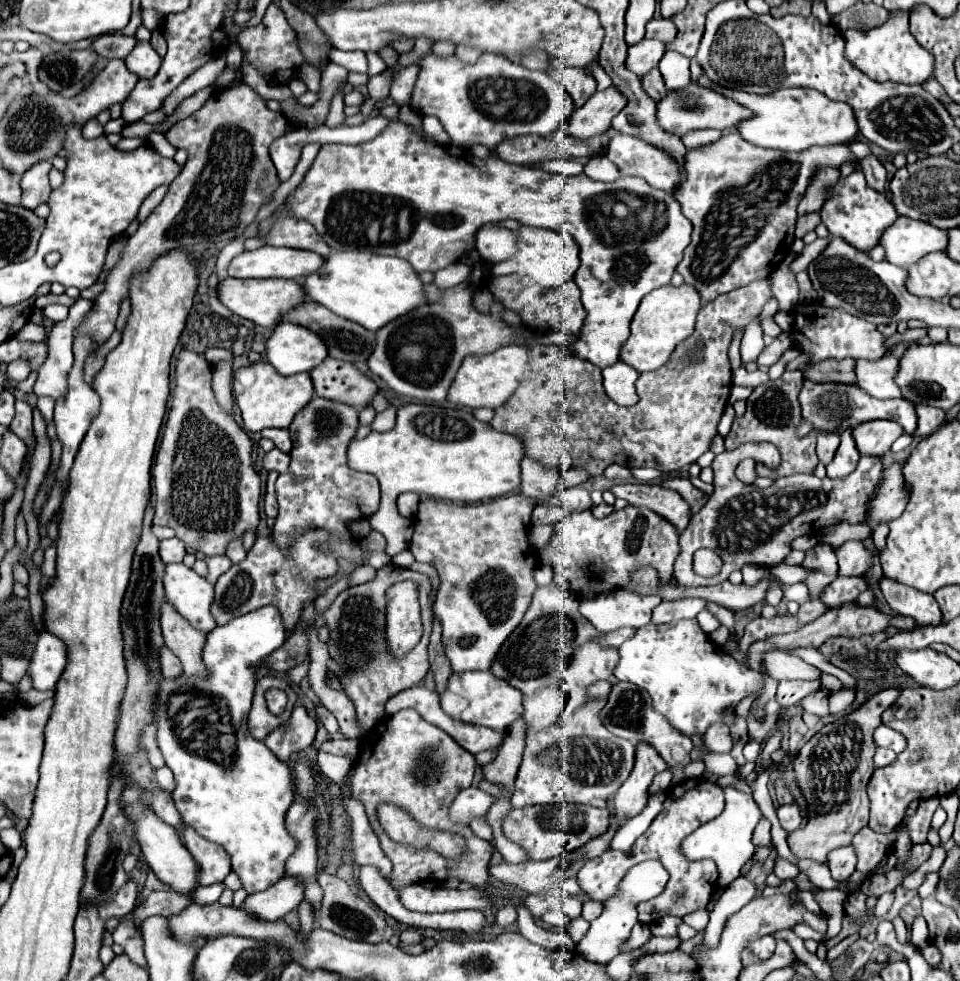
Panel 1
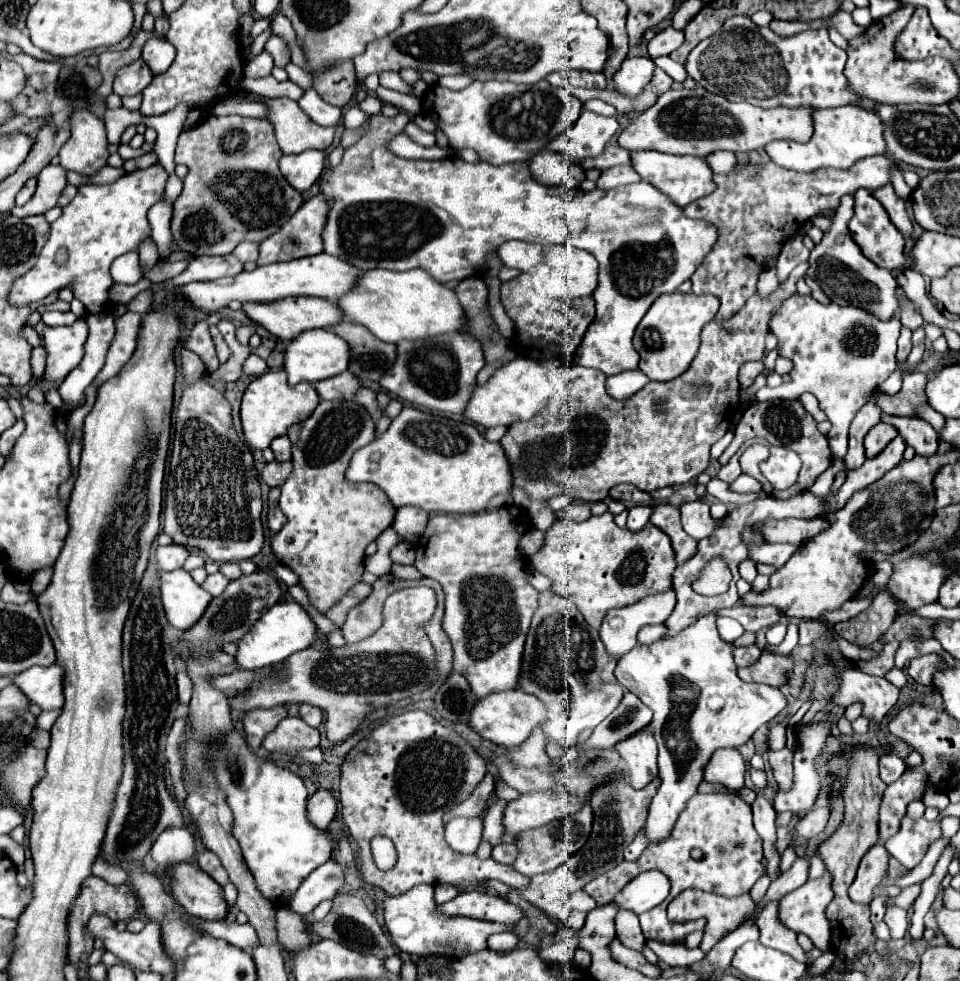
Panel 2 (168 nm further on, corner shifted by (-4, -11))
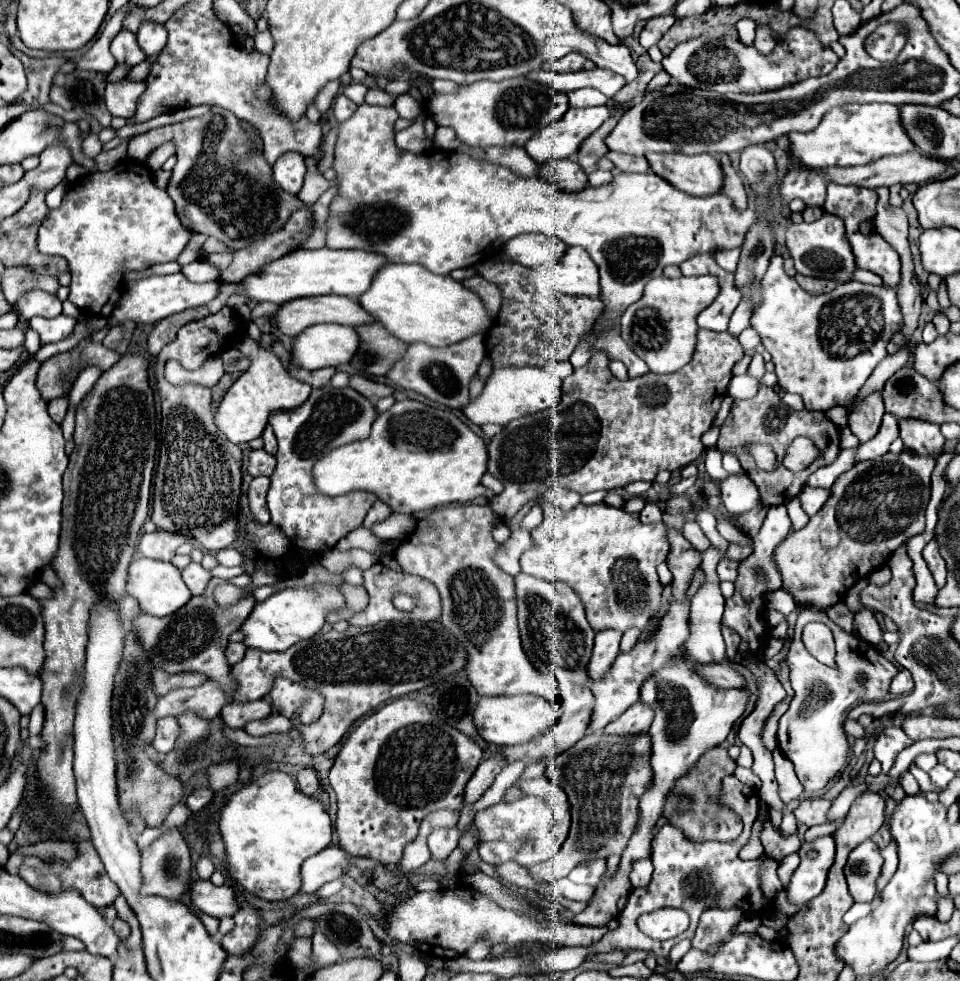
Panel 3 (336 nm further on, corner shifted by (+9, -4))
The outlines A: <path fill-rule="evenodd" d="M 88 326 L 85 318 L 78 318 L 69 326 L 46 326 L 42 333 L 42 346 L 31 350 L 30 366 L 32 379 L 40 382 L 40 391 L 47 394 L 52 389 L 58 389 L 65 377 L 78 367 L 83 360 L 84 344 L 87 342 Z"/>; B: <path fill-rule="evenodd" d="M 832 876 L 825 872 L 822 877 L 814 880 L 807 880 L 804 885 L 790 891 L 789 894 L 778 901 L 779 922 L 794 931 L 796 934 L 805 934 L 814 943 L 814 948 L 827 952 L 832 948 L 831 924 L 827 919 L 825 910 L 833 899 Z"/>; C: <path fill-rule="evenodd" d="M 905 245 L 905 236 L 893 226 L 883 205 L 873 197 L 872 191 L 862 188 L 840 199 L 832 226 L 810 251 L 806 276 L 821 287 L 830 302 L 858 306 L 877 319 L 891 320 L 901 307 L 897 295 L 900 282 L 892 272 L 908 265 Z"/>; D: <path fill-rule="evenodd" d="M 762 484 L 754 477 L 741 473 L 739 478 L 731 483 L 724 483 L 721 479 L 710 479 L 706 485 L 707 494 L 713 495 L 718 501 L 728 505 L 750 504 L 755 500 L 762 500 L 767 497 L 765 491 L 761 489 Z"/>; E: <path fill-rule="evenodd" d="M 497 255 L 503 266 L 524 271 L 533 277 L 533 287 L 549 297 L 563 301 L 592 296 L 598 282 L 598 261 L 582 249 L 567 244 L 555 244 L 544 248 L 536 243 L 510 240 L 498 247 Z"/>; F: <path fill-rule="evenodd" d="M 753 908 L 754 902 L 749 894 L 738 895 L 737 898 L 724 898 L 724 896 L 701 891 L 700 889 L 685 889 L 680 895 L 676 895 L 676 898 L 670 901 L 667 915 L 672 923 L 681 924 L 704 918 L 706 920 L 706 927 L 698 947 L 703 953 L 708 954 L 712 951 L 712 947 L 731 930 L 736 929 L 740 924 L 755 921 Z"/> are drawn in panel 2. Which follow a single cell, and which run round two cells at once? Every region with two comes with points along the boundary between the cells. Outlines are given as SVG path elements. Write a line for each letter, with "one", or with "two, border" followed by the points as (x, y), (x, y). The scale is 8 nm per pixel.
A: two, border (41, 346), (45, 350), (45, 366), (39, 380)
B: one
C: two, border (854, 195), (853, 213), (847, 222), (848, 233), (869, 259), (891, 272)
D: two, border (730, 485), (729, 487), (733, 491), (740, 493), (761, 491)
E: two, border (544, 248), (542, 260), (533, 268), (524, 271)
F: one

